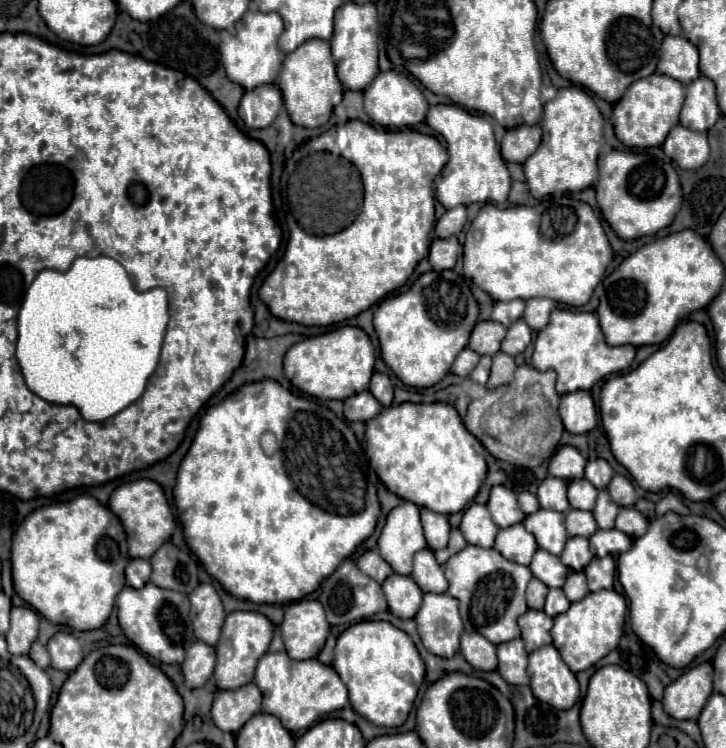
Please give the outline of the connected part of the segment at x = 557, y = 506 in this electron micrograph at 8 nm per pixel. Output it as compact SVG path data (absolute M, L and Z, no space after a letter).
M548 476L540 486L538 486L538 500L542 508L550 508L556 512L566 512L570 508L568 498L566 498L566 482L560 478Z

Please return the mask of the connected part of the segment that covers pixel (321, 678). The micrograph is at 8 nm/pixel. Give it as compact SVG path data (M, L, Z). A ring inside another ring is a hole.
M266 652L256 666L254 682L264 696L262 712L278 716L282 726L290 732L306 730L322 716L348 706L348 688L342 684L340 676L332 666L326 666L316 658L292 660L286 652Z

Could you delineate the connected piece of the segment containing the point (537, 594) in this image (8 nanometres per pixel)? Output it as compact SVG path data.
M532 578L530 584L528 584L528 590L526 590L528 608L542 610L544 608L544 600L546 600L546 592L548 592L548 586L544 582L540 582L538 578Z

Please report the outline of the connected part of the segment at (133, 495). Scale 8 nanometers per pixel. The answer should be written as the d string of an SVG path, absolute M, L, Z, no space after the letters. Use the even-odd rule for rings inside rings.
M136 480L114 490L108 502L110 510L120 518L128 534L128 548L132 558L150 558L174 532L174 518L168 500L154 480Z

